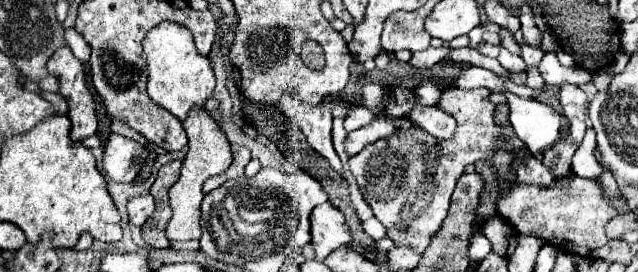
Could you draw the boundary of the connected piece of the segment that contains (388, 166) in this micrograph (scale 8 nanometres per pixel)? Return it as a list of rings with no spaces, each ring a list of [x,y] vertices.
[[[450,87],[444,91],[438,109],[450,113],[456,121],[458,121],[458,129],[454,133],[452,139],[442,141],[436,139],[434,135],[430,135],[428,131],[424,131],[422,127],[418,127],[416,123],[412,123],[410,129],[398,129],[396,133],[392,133],[392,137],[380,139],[376,143],[366,145],[358,155],[350,157],[350,169],[356,175],[356,181],[360,185],[360,191],[364,195],[364,199],[370,203],[376,219],[380,223],[386,225],[388,229],[388,237],[396,243],[396,245],[412,245],[418,253],[424,253],[424,249],[430,245],[432,235],[440,229],[442,221],[446,219],[448,211],[450,211],[450,203],[452,203],[452,191],[460,179],[460,175],[464,175],[466,165],[478,161],[478,159],[494,159],[494,167],[498,169],[500,179],[508,177],[510,171],[510,163],[514,159],[514,151],[518,147],[522,147],[524,143],[516,139],[516,135],[512,133],[512,129],[502,129],[494,123],[494,105],[488,99],[490,89],[458,89],[458,87]]]

